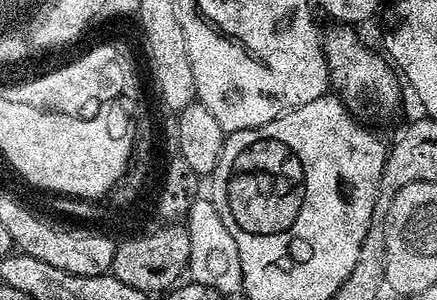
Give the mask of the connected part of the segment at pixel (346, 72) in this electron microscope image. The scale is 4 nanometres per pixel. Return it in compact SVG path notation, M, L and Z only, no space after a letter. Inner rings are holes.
M348 25L333 26L333 31L323 36L324 56L328 62L328 81L331 90L339 98L343 99L345 107L360 121L372 121L368 119L388 119L400 107L400 87L402 79L395 66L379 50L371 51L358 36L353 28Z

